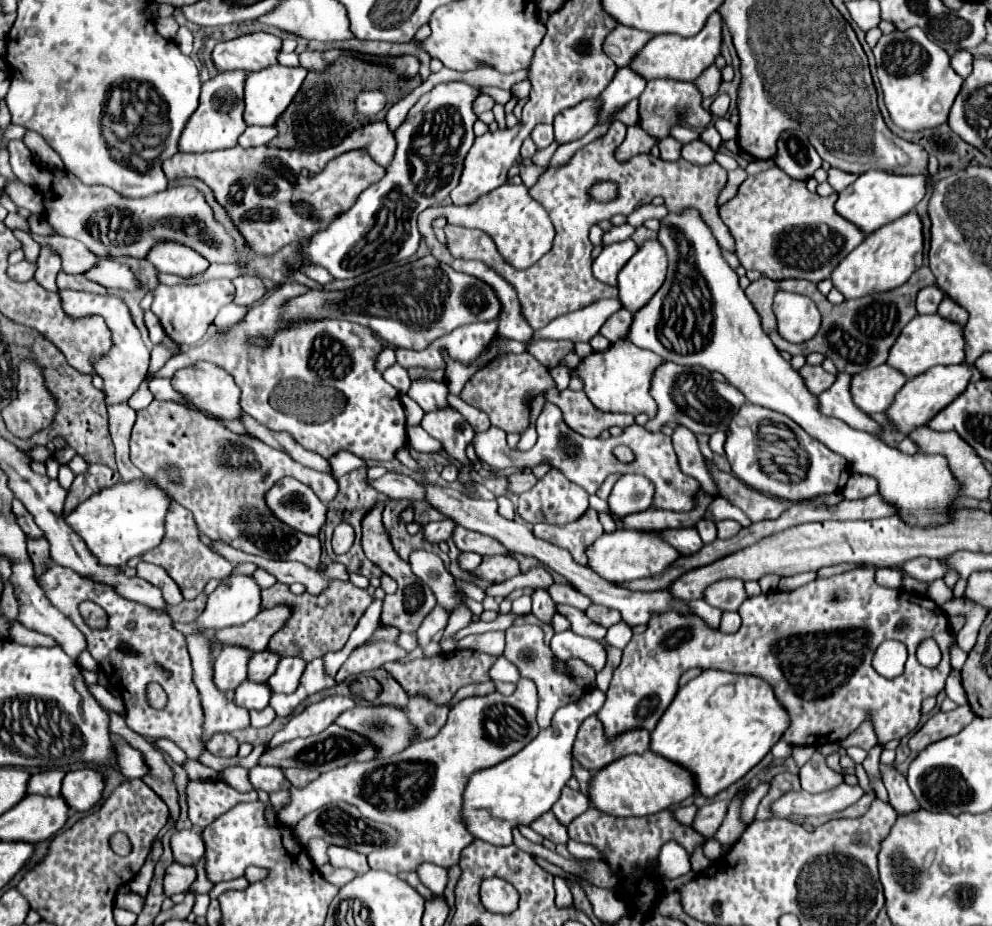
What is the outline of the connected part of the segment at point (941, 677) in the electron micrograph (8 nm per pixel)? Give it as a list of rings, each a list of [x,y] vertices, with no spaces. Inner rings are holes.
[[[855,569],[843,575],[815,579],[793,591],[769,591],[757,597],[749,597],[739,607],[741,627],[735,633],[721,633],[719,629],[709,627],[701,617],[691,613],[683,615],[679,611],[667,611],[661,615],[653,615],[647,623],[647,631],[641,635],[633,635],[633,639],[627,643],[627,647],[623,649],[621,665],[613,671],[605,705],[597,713],[605,735],[609,739],[615,739],[633,729],[653,731],[677,693],[679,677],[687,669],[701,667],[763,677],[791,715],[791,727],[783,735],[783,741],[791,743],[793,747],[819,747],[823,743],[837,743],[853,733],[869,715],[873,719],[875,733],[881,745],[893,739],[903,739],[919,725],[921,701],[929,695],[937,695],[945,687],[945,679],[951,671],[949,645],[953,643],[953,635],[949,631],[949,623],[945,623],[947,617],[931,599],[911,595],[903,589],[881,587],[873,583],[873,575],[873,569]],[[837,595],[841,595],[841,601],[835,601]],[[899,621],[907,621],[907,627],[903,631],[895,629]],[[929,637],[935,639],[943,651],[943,667],[919,667],[919,661],[915,659],[917,645]],[[885,639],[901,641],[909,651],[905,673],[901,677],[885,679],[871,667],[873,653]]]

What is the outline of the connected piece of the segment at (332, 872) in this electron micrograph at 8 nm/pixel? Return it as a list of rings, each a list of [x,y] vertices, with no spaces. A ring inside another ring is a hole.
[[[329,863],[319,868],[319,872],[331,884],[341,888],[343,885],[354,879],[358,873],[352,870],[336,870]]]

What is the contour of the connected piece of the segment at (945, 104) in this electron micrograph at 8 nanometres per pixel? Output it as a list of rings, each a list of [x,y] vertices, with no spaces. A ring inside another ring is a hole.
[[[913,27],[883,35],[877,47],[873,47],[873,55],[877,59],[885,105],[895,125],[905,131],[923,131],[925,127],[937,127],[947,121],[963,79],[951,69],[949,55],[943,47],[935,45],[925,31]]]

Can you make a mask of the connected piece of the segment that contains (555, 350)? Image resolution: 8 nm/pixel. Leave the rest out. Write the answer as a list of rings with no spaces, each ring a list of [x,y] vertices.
[[[539,341],[531,343],[531,349],[527,349],[535,359],[545,363],[545,367],[553,369],[569,351],[573,351],[571,341]]]

